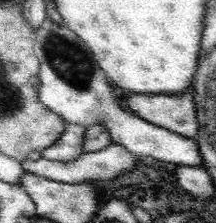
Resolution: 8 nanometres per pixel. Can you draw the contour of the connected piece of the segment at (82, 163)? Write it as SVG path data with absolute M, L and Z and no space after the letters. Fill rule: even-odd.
M113 144L98 152L84 153L74 161L52 161L38 159L36 161L24 161L22 167L38 177L47 177L52 181L82 185L82 183L96 183L107 181L122 175L124 172L133 170L137 164L138 156L130 154L122 145Z

